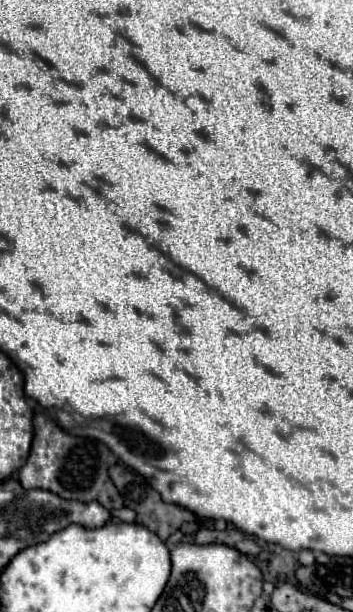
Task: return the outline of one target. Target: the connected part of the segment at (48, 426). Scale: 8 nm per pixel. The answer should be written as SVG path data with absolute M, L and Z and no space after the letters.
M37 413L33 417L35 425L35 439L31 447L31 455L19 471L19 481L25 489L47 489L63 499L77 499L77 501L97 501L105 509L115 509L123 507L123 499L119 495L117 501L117 489L111 483L107 471L109 465L117 461L113 451L105 447L97 439L89 437L75 437L63 431L59 425L55 425L55 419L47 413Z

